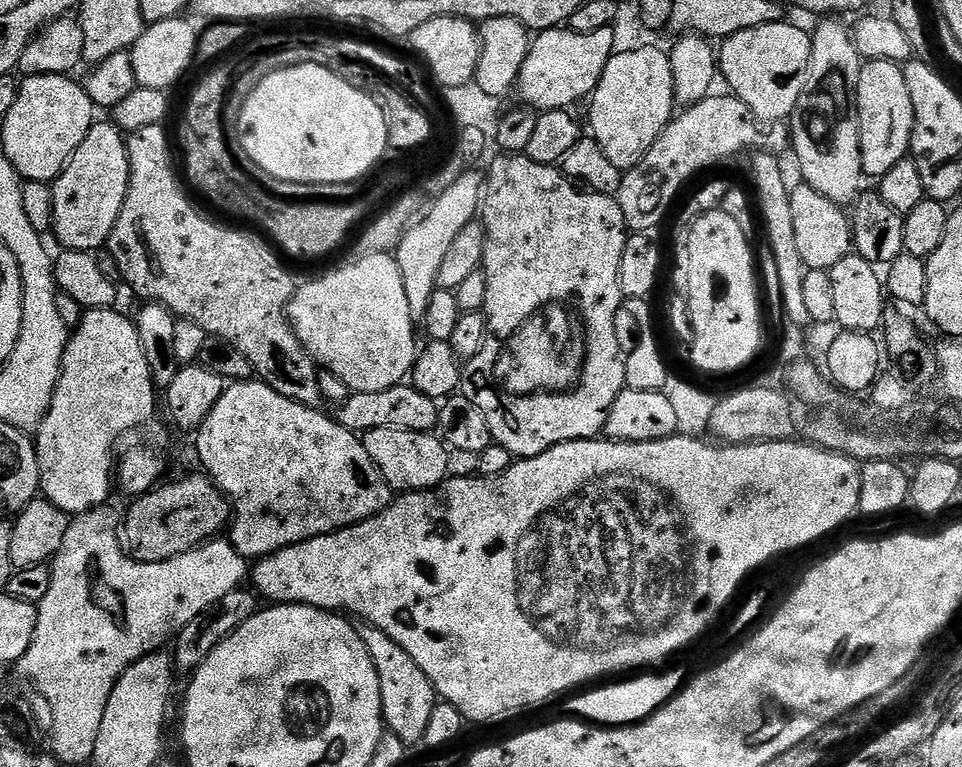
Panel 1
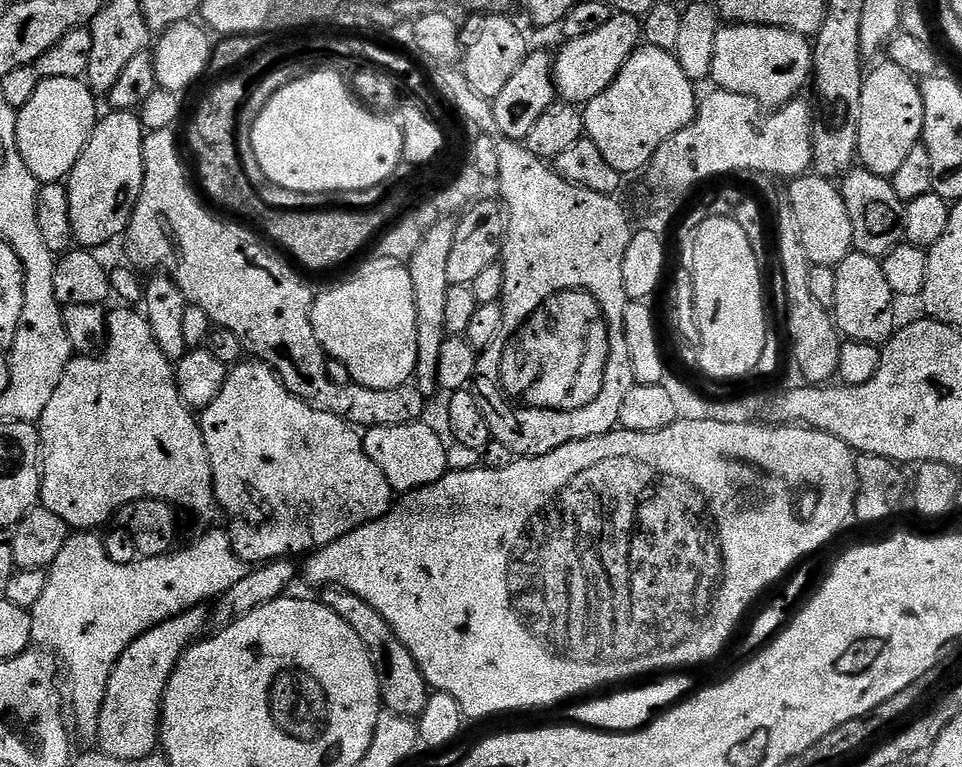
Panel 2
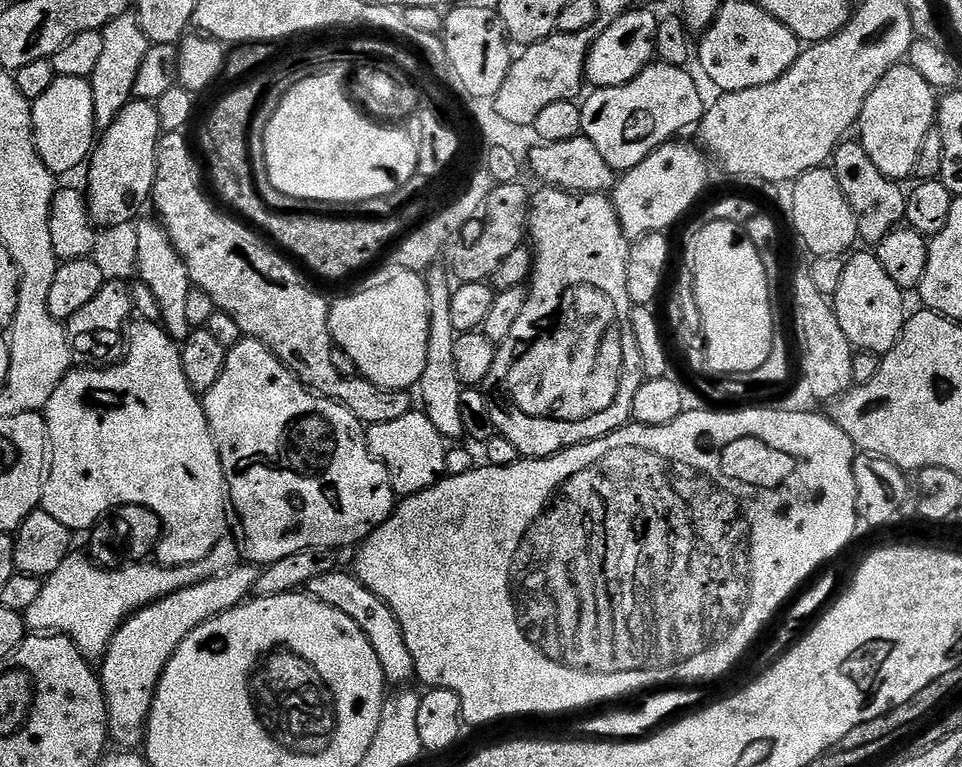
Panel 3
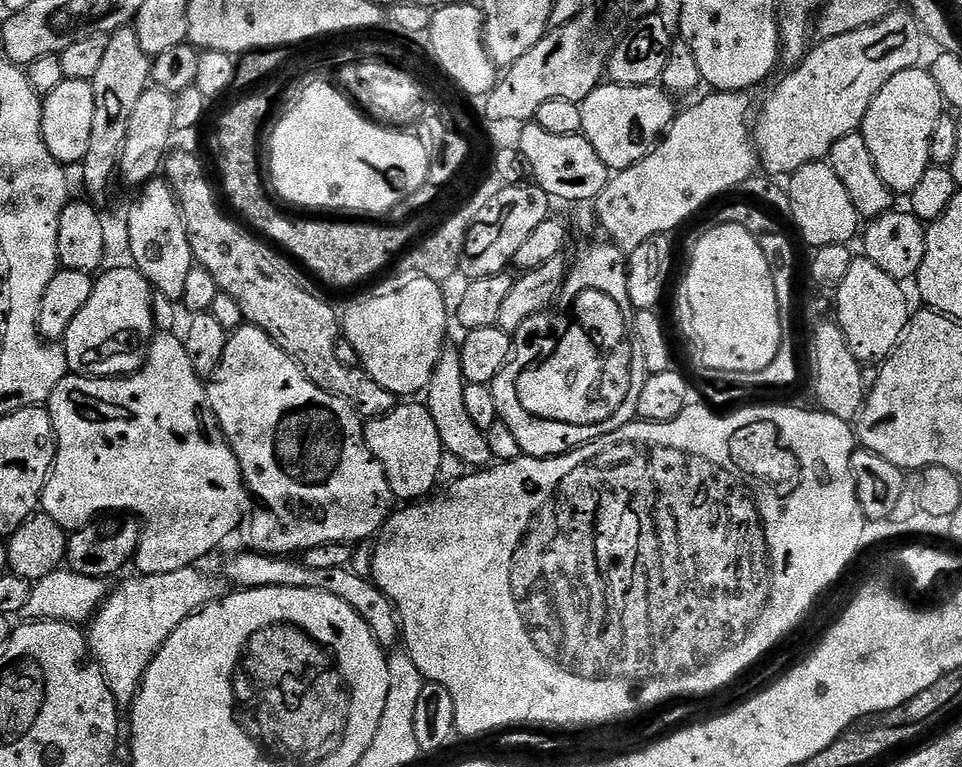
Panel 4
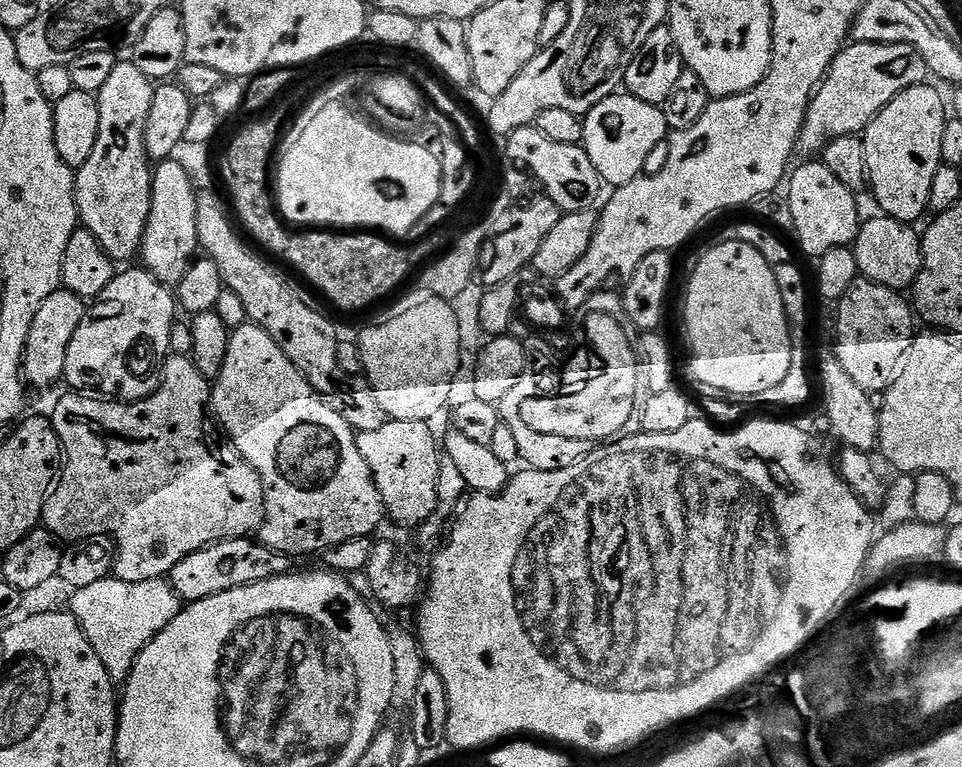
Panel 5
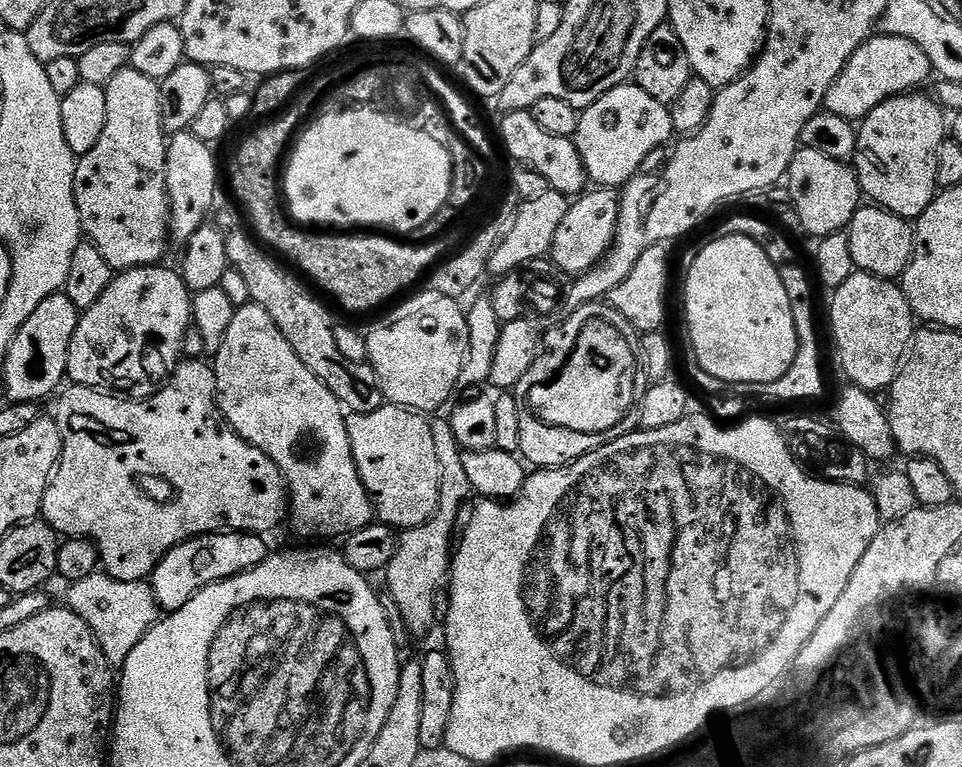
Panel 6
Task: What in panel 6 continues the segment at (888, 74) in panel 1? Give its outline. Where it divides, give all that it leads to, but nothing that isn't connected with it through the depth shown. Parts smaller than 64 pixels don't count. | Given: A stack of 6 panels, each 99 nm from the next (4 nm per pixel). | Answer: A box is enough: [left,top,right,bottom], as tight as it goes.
[854,94,946,222]

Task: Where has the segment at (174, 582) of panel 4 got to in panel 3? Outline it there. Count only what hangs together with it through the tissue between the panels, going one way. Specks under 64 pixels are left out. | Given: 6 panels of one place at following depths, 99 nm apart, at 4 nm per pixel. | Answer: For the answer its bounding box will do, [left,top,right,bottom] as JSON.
[98,562,261,750]

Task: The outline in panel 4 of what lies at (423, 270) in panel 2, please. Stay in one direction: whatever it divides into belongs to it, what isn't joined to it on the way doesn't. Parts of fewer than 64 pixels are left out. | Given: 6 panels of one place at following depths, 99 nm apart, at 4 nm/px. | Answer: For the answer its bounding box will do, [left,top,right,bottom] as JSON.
[426,346,493,470]

